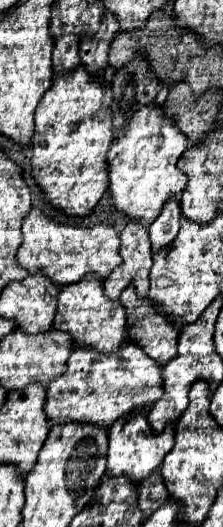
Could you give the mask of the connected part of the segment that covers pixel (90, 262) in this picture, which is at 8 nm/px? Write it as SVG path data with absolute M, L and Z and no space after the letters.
M32 208L32 212L24 218L22 232L24 242L16 254L18 264L26 268L28 274L36 274L40 270L56 286L76 284L88 274L96 274L96 278L106 280L106 276L110 276L110 272L122 262L118 254L120 238L110 224L96 224L90 228L58 224L40 208Z

